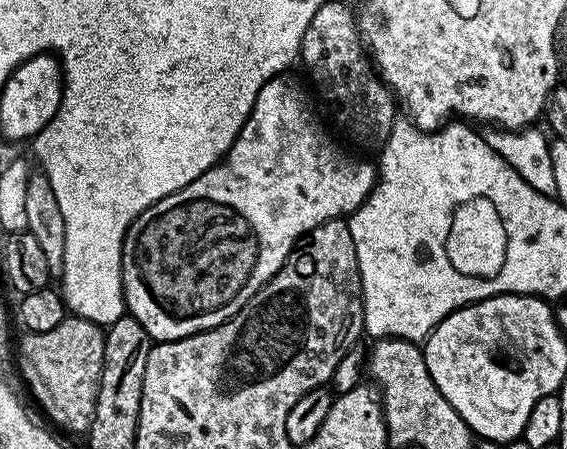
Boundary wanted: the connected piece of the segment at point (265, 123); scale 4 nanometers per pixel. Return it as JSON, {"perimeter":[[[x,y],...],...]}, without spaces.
{"perimeter":[[[281,74],[266,82],[246,118],[240,133],[236,135],[236,140],[228,148],[221,163],[214,165],[210,170],[206,170],[194,182],[182,186],[174,194],[154,202],[142,214],[134,218],[134,222],[129,226],[127,234],[124,235],[124,249],[122,250],[122,286],[124,287],[124,302],[127,315],[133,316],[146,330],[148,339],[153,342],[163,342],[165,340],[181,340],[187,336],[193,336],[199,332],[205,332],[211,328],[217,328],[222,322],[229,320],[256,291],[286,262],[286,258],[291,254],[293,248],[297,247],[298,241],[307,236],[322,222],[337,218],[347,218],[356,211],[358,206],[371,194],[372,187],[376,185],[378,179],[378,168],[375,163],[368,160],[359,160],[356,156],[351,156],[348,152],[340,149],[340,144],[324,129],[322,121],[316,117],[316,112],[312,109],[312,104],[308,101],[308,92],[295,80],[292,74]]]}

